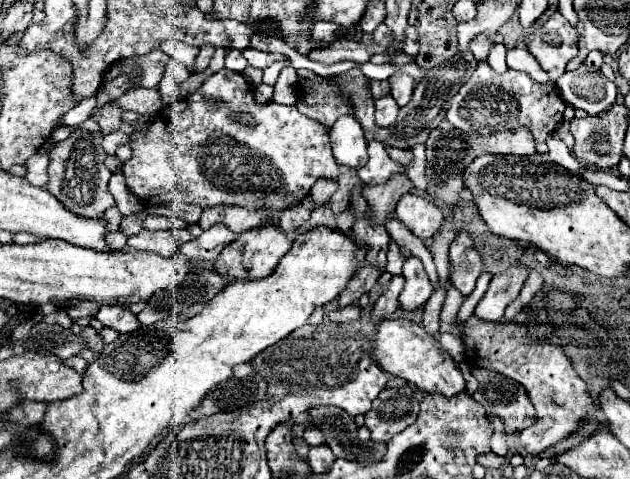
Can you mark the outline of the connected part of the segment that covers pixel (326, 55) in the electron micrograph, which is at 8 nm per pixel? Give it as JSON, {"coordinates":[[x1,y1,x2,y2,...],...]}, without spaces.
{"coordinates":[[337,39,337,41,329,43,325,49,313,51,311,59,319,61,323,65,333,65,339,61,365,63,371,59,371,55,387,53,389,48,377,44,365,45,365,43,357,43,357,41,349,41,349,39]]}

